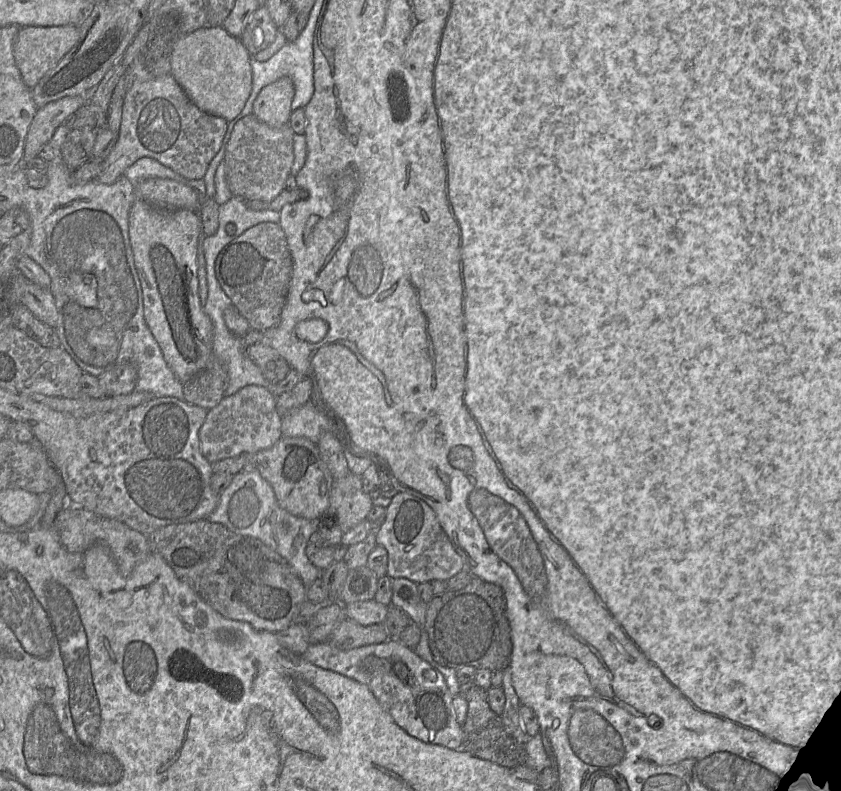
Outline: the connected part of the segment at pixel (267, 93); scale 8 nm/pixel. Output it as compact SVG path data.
M284 76L265 86L258 94L252 114L270 127L280 127L289 123L294 97L294 84Z

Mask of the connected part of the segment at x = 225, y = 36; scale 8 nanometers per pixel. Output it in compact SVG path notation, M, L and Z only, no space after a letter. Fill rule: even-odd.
M222 26L199 28L179 38L170 55L171 75L200 110L233 120L243 109L252 89L251 55L239 38L230 35Z

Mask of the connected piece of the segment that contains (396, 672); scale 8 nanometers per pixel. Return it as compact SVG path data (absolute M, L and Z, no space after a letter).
M394 638L349 650L340 650L327 641L311 643L302 654L310 663L335 671L366 685L394 722L421 741L460 749L462 725L457 721L445 678L414 650Z

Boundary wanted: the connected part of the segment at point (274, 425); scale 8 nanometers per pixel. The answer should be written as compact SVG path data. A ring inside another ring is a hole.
M258 385L245 386L236 393L224 397L218 405L208 410L205 421L199 430L200 450L204 457L213 463L244 453L256 453L277 443L282 437L282 418L276 409L275 400L276 397L267 388Z

